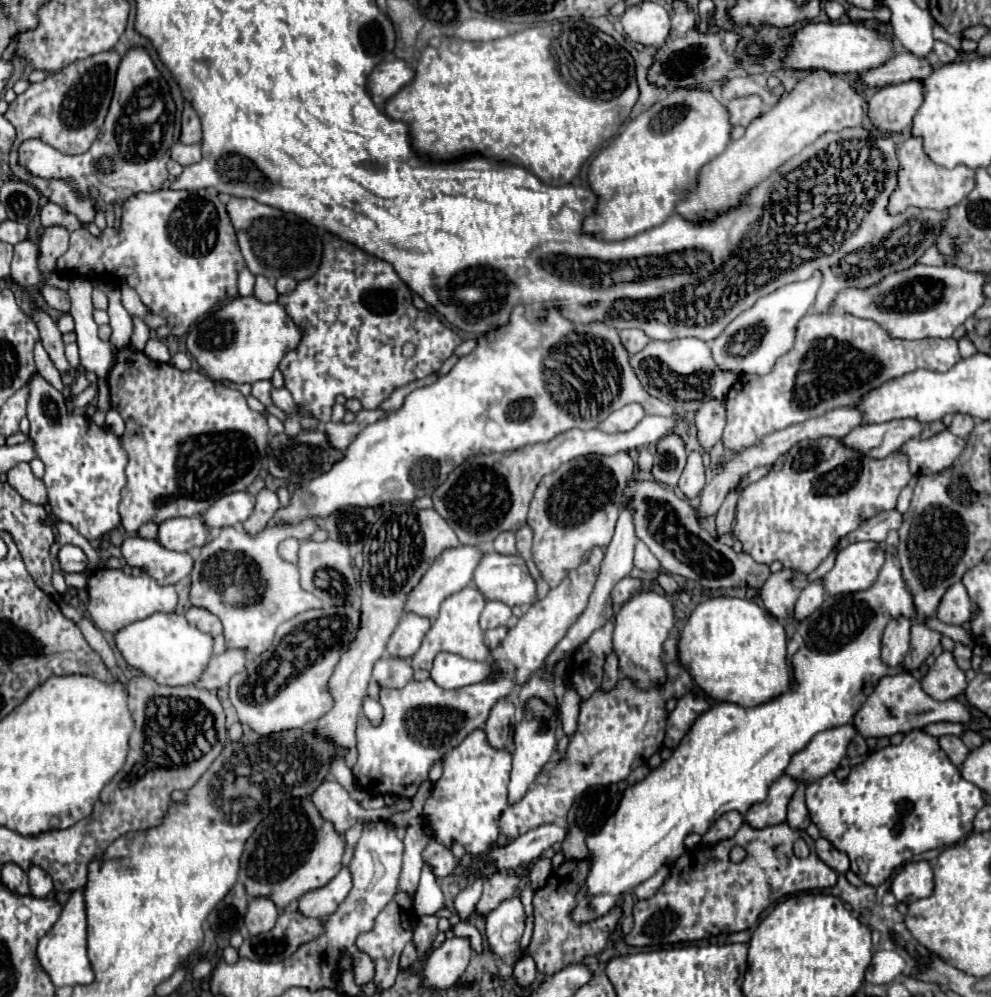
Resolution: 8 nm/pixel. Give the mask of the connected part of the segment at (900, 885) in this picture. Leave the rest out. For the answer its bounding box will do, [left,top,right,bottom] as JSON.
[891,862,933,904]

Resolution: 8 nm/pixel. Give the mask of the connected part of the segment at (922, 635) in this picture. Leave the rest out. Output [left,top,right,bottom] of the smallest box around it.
[903,622,941,672]

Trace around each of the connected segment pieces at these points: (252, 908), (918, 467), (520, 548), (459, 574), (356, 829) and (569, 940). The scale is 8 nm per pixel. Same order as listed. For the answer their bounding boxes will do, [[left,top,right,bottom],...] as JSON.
[[245,898,279,936],[901,430,967,476],[515,526,541,582],[407,546,483,620],[345,824,363,850],[527,860,623,976]]

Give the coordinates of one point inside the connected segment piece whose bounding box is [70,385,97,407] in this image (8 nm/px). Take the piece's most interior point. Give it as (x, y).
(85, 398)

